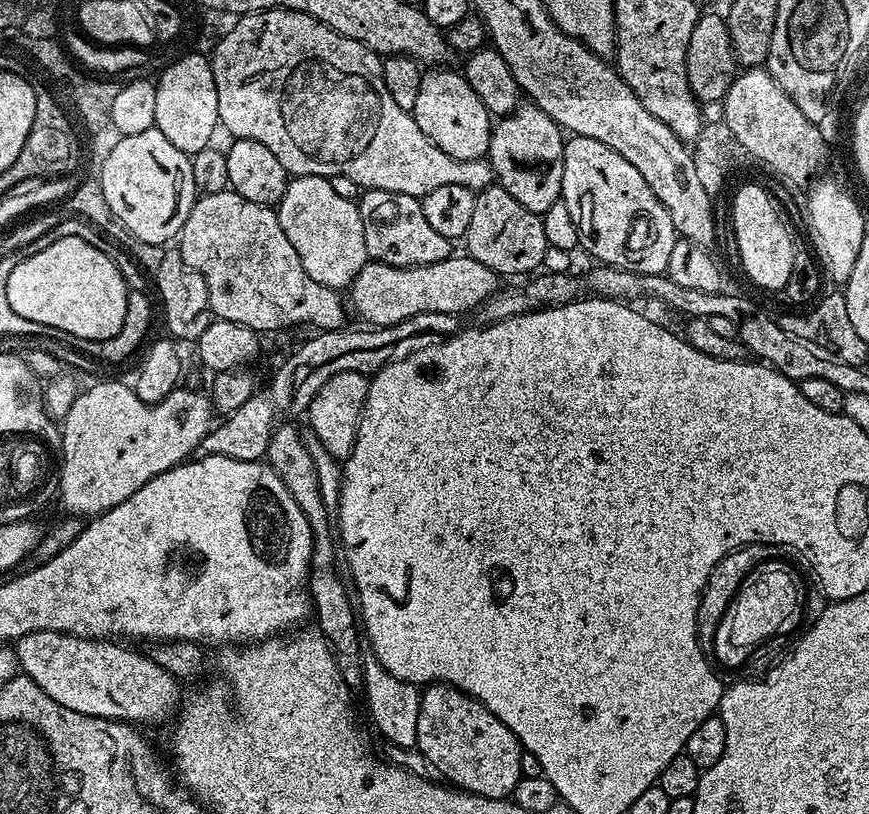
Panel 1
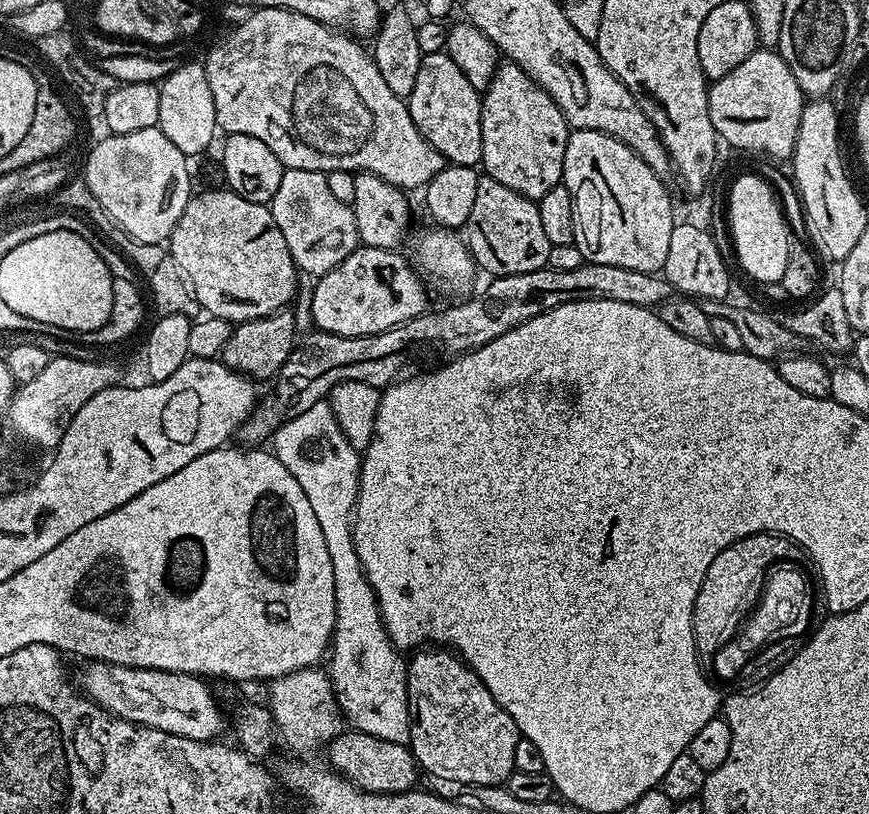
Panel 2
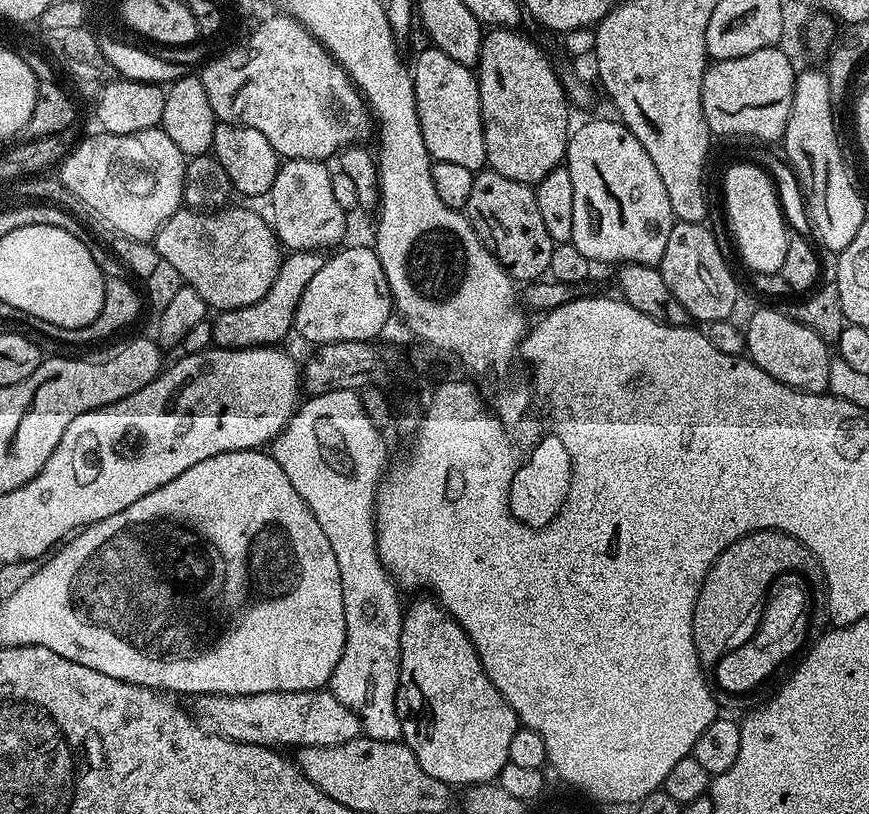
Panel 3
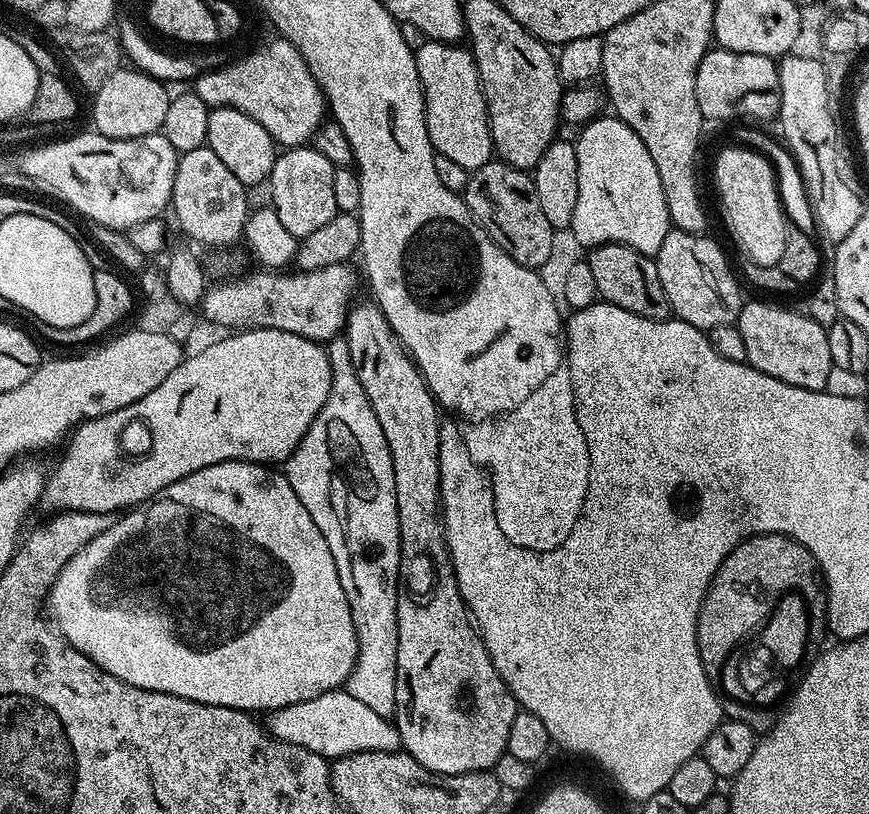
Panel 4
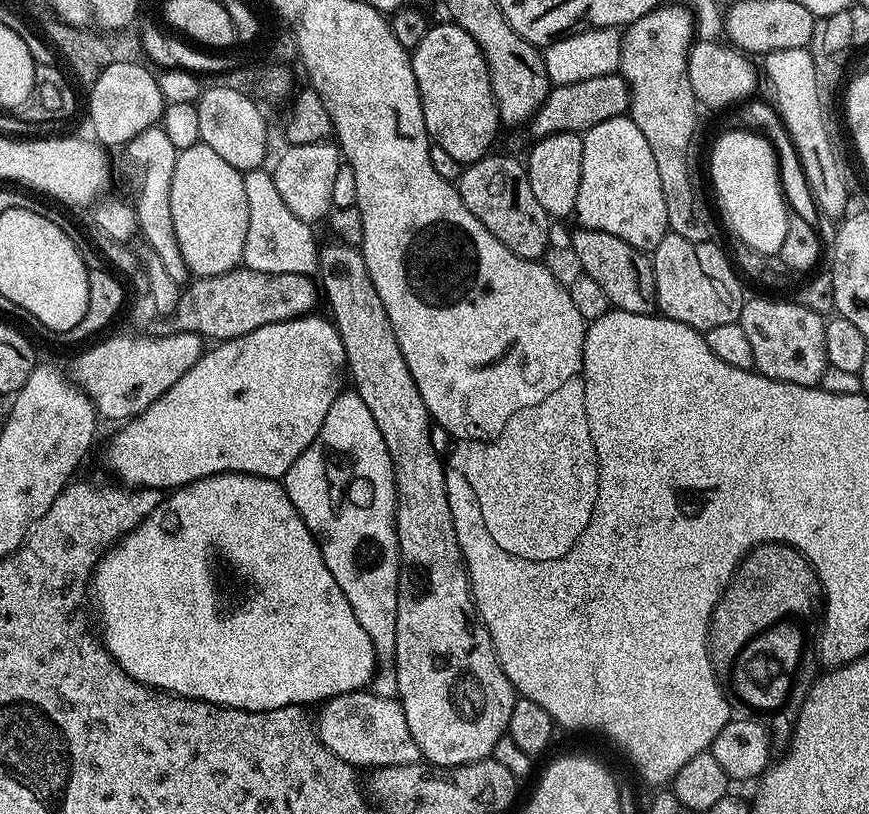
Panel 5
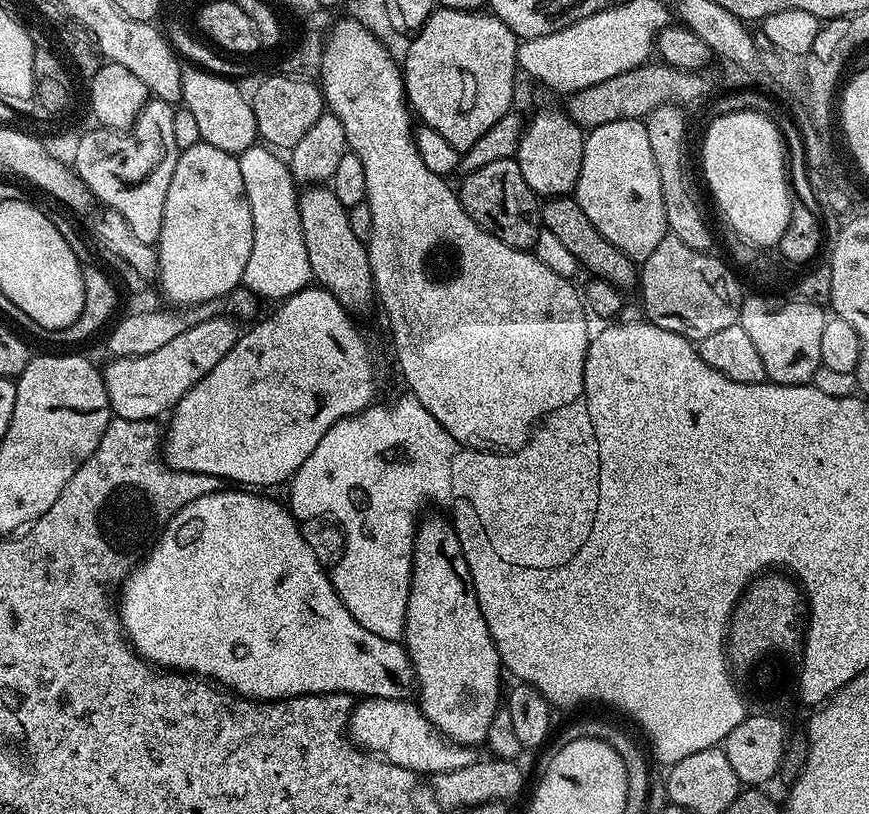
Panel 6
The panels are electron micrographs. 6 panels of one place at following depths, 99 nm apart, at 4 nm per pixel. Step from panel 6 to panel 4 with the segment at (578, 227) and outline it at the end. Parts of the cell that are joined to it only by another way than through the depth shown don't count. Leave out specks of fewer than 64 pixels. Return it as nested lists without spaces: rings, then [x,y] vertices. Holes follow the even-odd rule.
[[[610,243],[593,247],[586,259],[593,271],[597,295],[607,304],[618,306],[647,320],[666,320],[671,317],[669,300],[659,281],[656,261],[625,244]]]

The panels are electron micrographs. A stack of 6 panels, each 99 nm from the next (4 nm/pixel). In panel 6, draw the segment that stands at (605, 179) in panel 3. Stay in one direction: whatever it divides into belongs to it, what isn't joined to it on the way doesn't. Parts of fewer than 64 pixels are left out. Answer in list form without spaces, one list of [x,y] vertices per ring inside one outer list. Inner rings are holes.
[[[644,120],[606,122],[606,126],[593,128],[585,135],[582,170],[578,174],[574,197],[589,222],[597,228],[598,234],[629,259],[643,262],[650,258],[650,254],[654,254],[658,242],[662,242],[669,231],[666,210],[662,206],[662,182],[658,178],[658,166],[654,166],[654,154],[650,150],[650,138],[646,134]]]

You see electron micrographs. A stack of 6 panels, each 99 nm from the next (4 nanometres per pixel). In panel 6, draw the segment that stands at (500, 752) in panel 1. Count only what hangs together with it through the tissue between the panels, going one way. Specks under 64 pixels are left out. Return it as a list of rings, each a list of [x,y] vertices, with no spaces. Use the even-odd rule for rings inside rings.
[[[305,187],[299,193],[298,199],[302,237],[305,238],[313,281],[330,294],[334,294],[341,306],[359,314],[374,300],[372,271],[365,241],[360,240],[354,230],[350,230],[348,209],[342,206],[342,202],[338,202],[331,187]],[[426,516],[416,525],[416,541],[412,547],[410,594],[406,602],[402,643],[408,650],[412,669],[416,672],[415,687],[418,689],[418,696],[420,692],[420,712],[452,743],[480,746],[487,741],[490,722],[494,722],[494,714],[502,707],[500,655],[480,609],[472,585],[470,566],[466,566],[462,542],[458,542],[456,529],[445,517],[443,520],[440,516]]]

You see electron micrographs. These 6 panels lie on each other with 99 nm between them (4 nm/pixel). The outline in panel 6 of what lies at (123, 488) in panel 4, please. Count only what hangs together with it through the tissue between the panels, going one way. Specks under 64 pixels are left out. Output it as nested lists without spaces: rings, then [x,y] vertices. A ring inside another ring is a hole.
[[[319,286],[306,287],[275,306],[277,306],[276,312],[270,313],[265,320],[257,319],[255,321],[257,324],[249,332],[241,331],[226,358],[222,358],[222,362],[218,362],[218,366],[214,366],[214,370],[210,370],[210,374],[206,374],[206,378],[197,382],[176,403],[175,408],[171,409],[172,421],[169,422],[168,428],[166,424],[166,431],[162,436],[162,456],[172,468],[176,468],[179,472],[219,476],[221,481],[231,482],[236,486],[247,486],[252,490],[272,490],[268,488],[274,487],[275,484],[287,485],[298,470],[298,466],[302,466],[302,462],[310,458],[314,446],[318,446],[318,441],[326,435],[326,430],[330,430],[330,426],[334,426],[334,422],[338,422],[343,416],[358,414],[363,408],[372,407],[377,399],[376,368],[372,365],[372,352],[368,349],[359,326],[352,321],[353,313],[341,306],[338,298],[334,298],[334,294]]]

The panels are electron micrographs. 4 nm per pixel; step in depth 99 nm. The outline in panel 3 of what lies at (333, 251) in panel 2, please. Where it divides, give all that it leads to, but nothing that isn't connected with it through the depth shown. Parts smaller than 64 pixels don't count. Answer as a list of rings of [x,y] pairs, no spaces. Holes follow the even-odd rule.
[[[284,160],[274,178],[270,193],[272,216],[270,223],[277,241],[293,252],[314,252],[339,245],[348,228],[349,213],[338,206],[334,189],[330,187],[332,172],[322,160]]]

